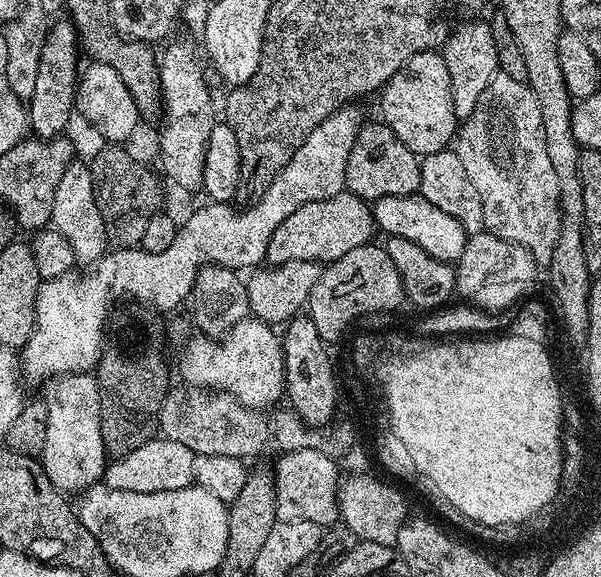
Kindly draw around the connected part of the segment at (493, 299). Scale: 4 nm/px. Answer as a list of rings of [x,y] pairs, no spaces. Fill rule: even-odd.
[[[483,230],[469,236],[456,262],[456,293],[470,306],[489,312],[505,312],[530,295],[528,293],[536,283],[538,269],[538,263],[528,248]]]

